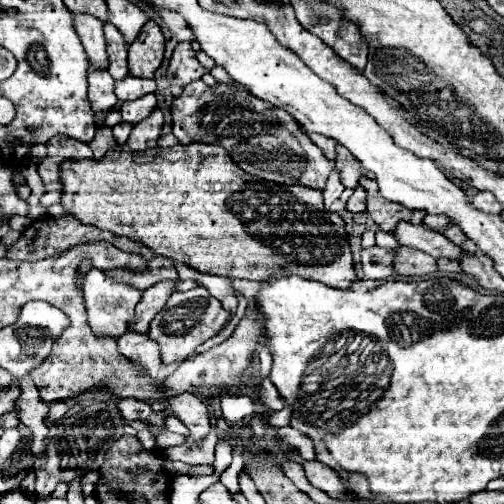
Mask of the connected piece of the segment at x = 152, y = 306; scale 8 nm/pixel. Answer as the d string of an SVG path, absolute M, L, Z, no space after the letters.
M165 280L165 282L159 282L155 286L147 288L145 294L143 294L143 300L135 308L135 320L131 320L129 330L147 332L153 316L165 308L165 302L173 294L173 286L175 286L175 282Z

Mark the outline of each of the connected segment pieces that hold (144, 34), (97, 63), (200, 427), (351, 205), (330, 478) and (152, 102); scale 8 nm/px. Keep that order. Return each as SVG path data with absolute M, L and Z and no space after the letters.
M149 20L137 40L129 46L129 74L135 78L153 78L165 54L165 38L161 28Z
M73 14L75 30L85 46L85 52L89 54L93 68L109 68L109 56L105 48L105 36L103 36L103 22L97 20L91 14Z
M179 394L175 398L165 400L167 408L171 412L175 412L179 416L179 420L189 428L189 444L199 442L201 438L205 438L205 434L211 430L209 424L209 412L207 412L207 404L203 400L199 400L195 394Z
M361 186L355 188L353 196L349 198L347 202L347 210L353 212L353 214L359 214L359 212L365 212L365 190Z
M301 460L301 466L303 466L305 476L307 476L311 486L315 486L315 488L327 492L327 494L339 492L343 488L343 480L339 480L339 476L331 468L319 464L317 460L313 460L313 462Z
M147 94L147 96L139 98L139 100L123 102L121 116L123 116L123 120L127 120L129 124L139 124L139 120L145 120L155 108L157 108L155 96L153 96L153 94Z

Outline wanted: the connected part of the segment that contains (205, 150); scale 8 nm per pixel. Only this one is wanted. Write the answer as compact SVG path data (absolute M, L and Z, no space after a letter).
M193 142L187 144L187 152L179 154L181 144L173 148L173 156L171 160L157 154L153 158L153 162L149 164L135 164L135 154L133 152L109 152L103 160L75 160L75 162L65 162L61 166L61 182L63 182L63 196L61 196L61 204L83 224L93 224L99 230L109 230L115 236L127 236L135 242L143 242L153 254L157 256L167 256L175 262L187 264L189 268L195 268L203 274L215 274L215 276L225 276L225 278L245 278L245 280L267 280L271 276L303 276L307 280L317 280L325 286L331 288L339 288L339 290L347 290L351 288L351 284L357 280L355 268L353 268L353 256L351 256L351 248L347 242L347 230L345 230L345 222L339 214L327 212L323 206L323 196L319 190L311 190L305 186L283 186L283 184L275 184L275 182L267 182L259 176L251 176L247 172L243 172L233 160L231 156L227 156L225 148L219 148L219 144L203 144L203 142Z

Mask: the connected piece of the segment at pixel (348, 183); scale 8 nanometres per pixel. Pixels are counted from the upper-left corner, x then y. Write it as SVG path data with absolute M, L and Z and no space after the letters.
M337 146L337 158L335 158L335 168L341 174L341 184L345 188L355 188L361 176L367 176L369 172L361 168L361 164L351 156L351 152L347 152L345 148Z

